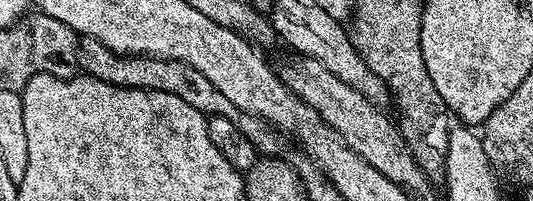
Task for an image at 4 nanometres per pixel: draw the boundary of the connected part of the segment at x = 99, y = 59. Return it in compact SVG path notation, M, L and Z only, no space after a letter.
M83 36L78 41L78 66L85 75L96 78L100 82L108 82L112 86L121 88L147 88L164 94L176 94L176 98L188 102L188 106L196 106L196 110L207 113L210 116L223 116L229 120L237 120L240 126L240 134L252 142L252 146L258 153L266 158L278 158L282 153L283 133L275 130L259 116L253 116L247 112L239 112L238 108L200 74L200 70L192 70L184 62L165 60L155 56L124 56L121 52L113 52L104 42L100 42L91 36Z

